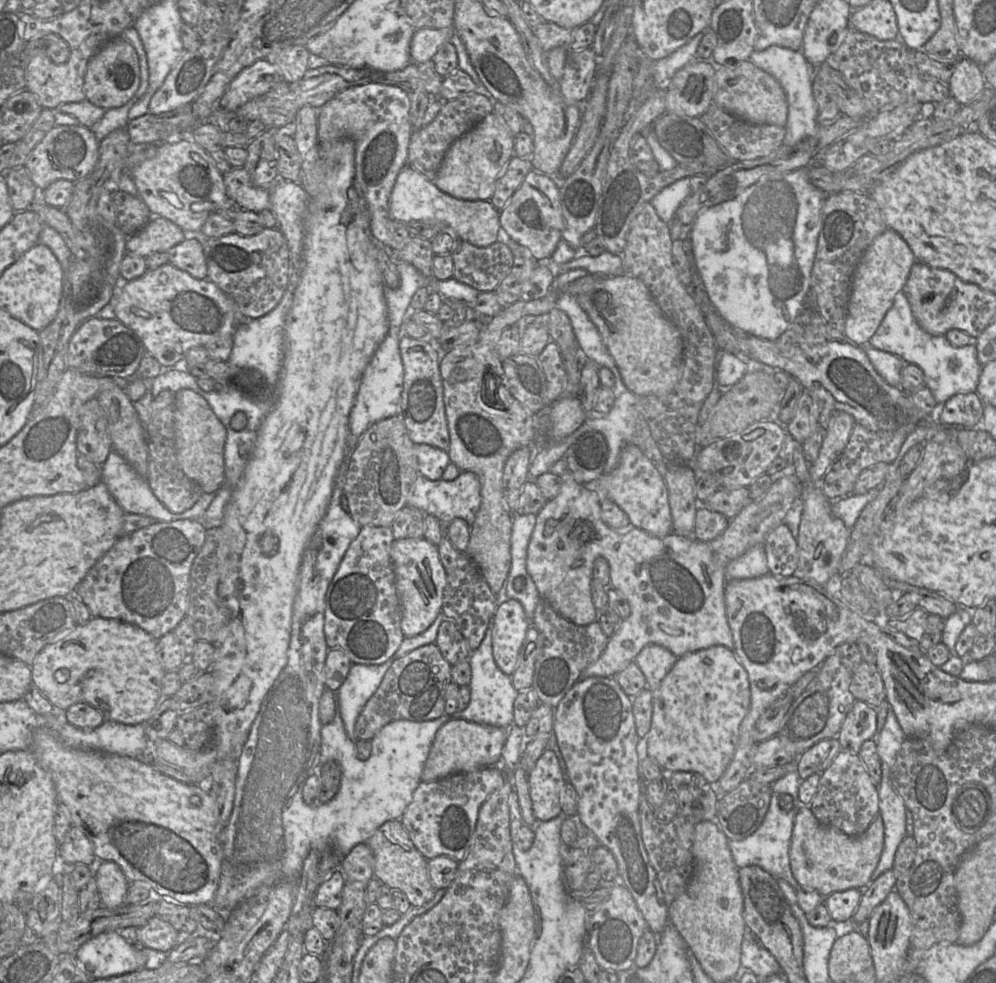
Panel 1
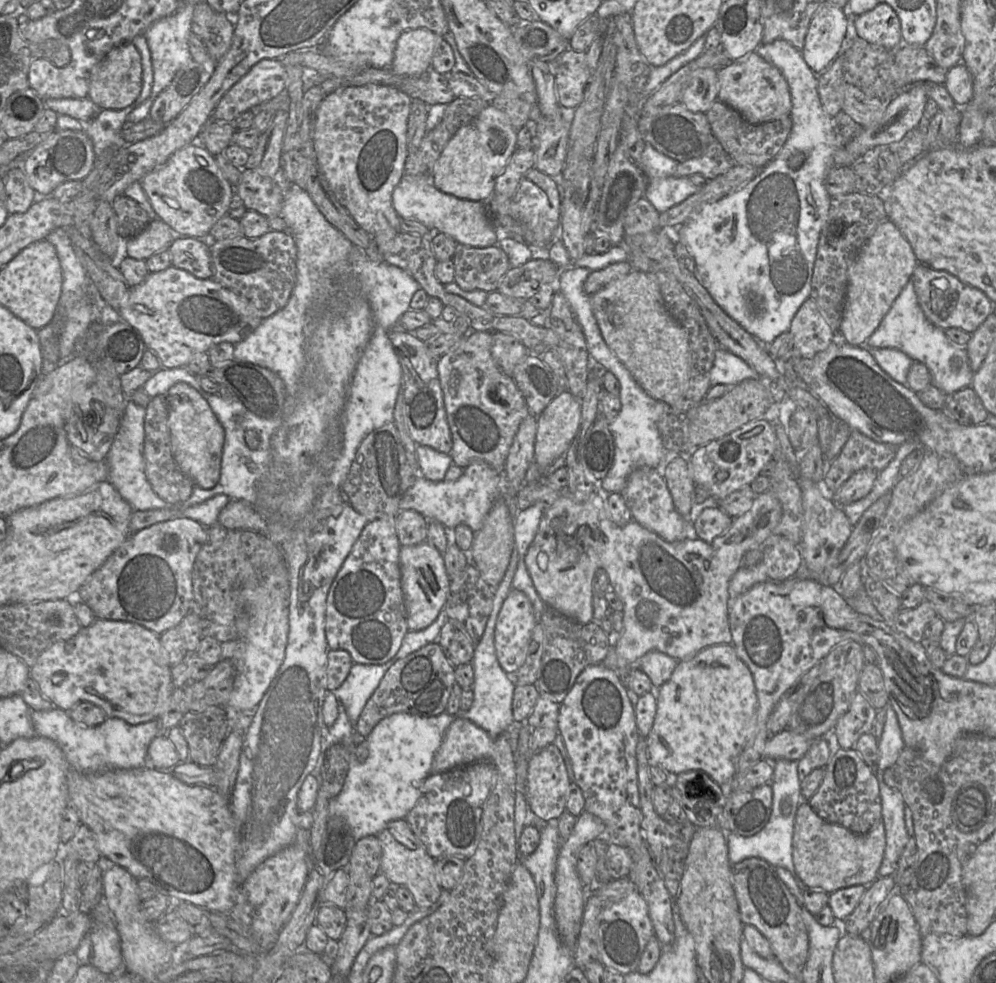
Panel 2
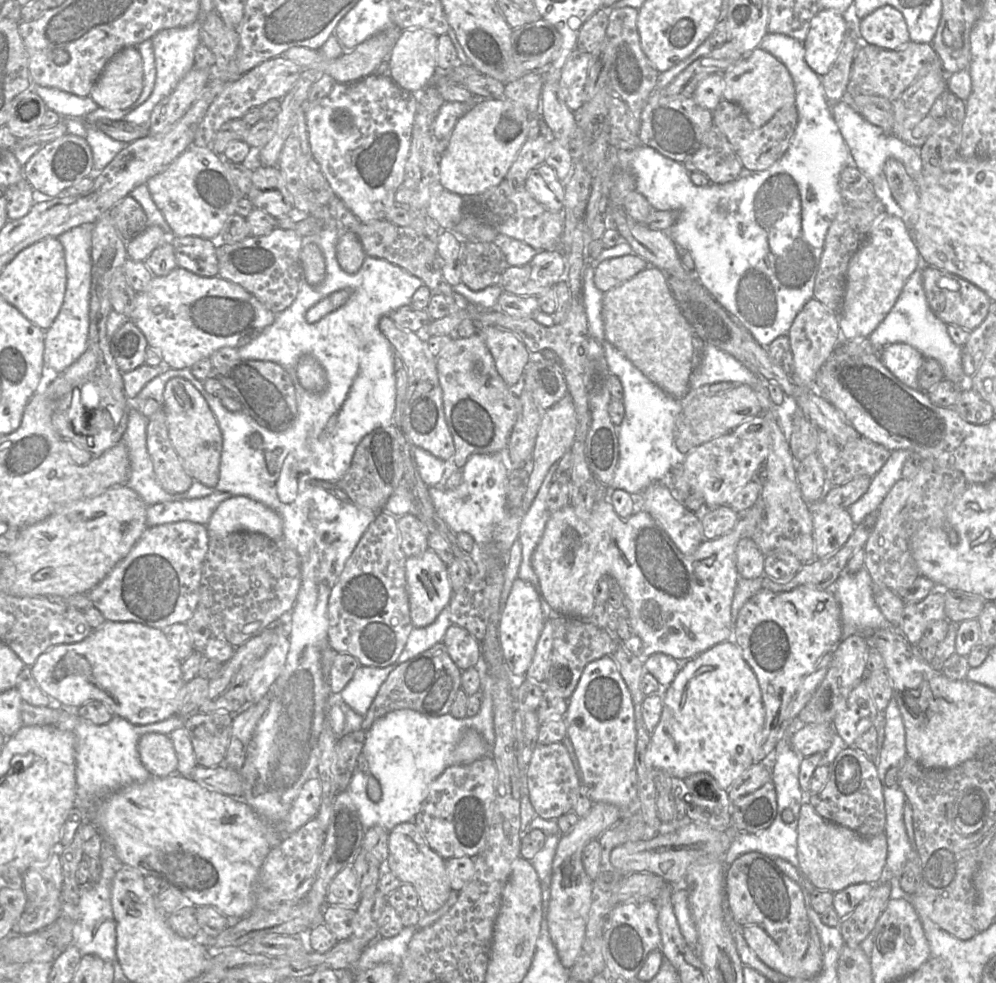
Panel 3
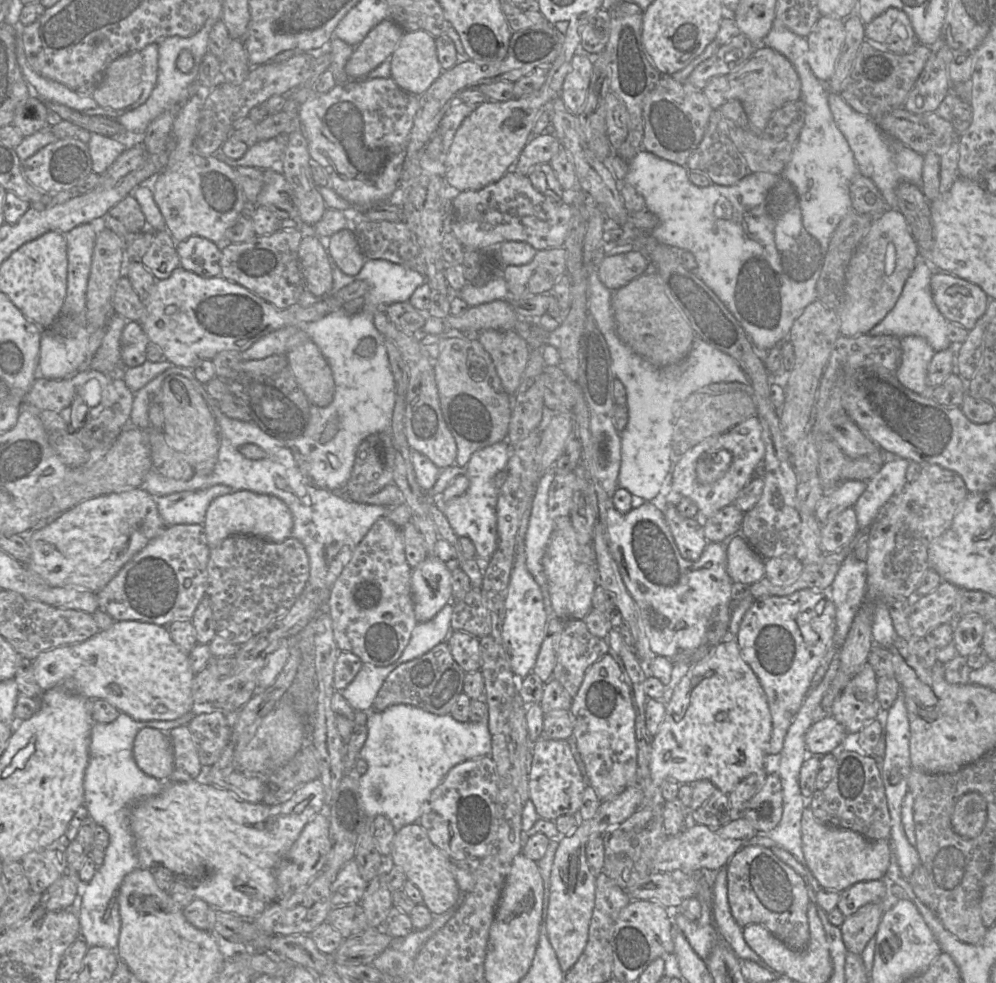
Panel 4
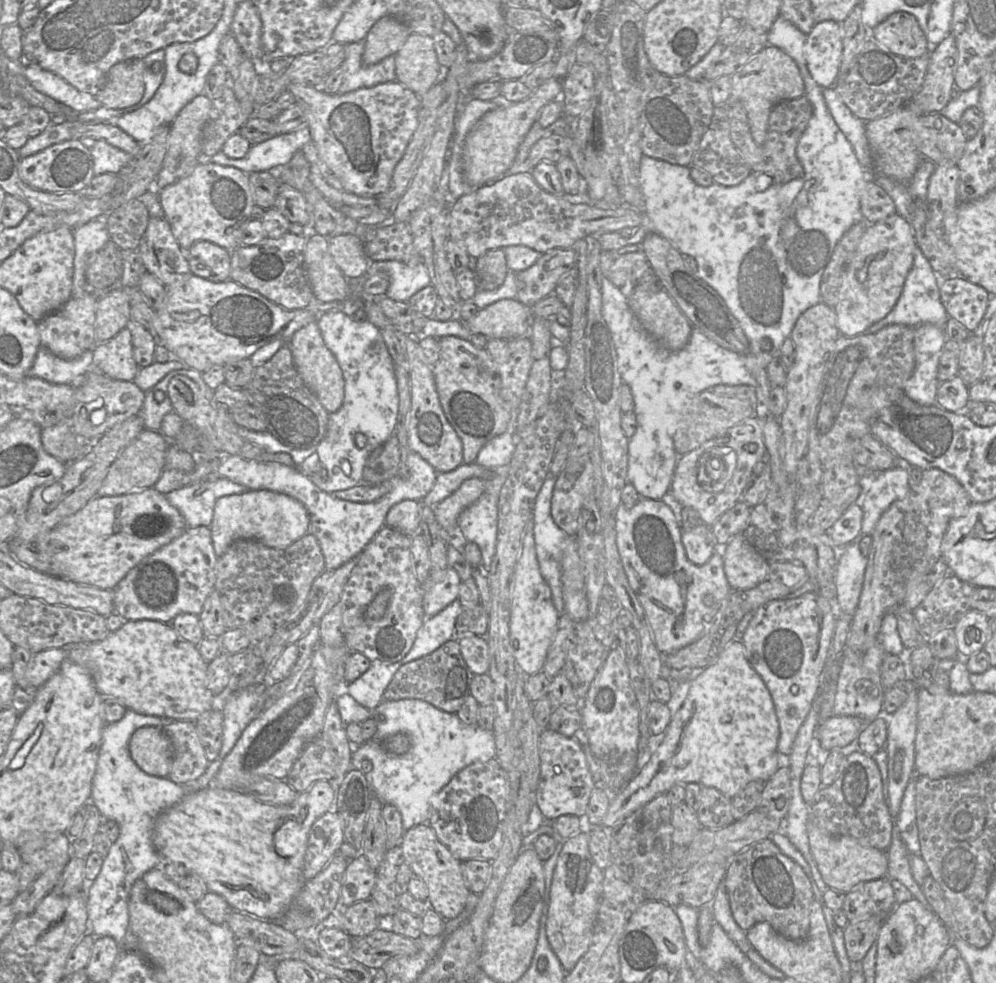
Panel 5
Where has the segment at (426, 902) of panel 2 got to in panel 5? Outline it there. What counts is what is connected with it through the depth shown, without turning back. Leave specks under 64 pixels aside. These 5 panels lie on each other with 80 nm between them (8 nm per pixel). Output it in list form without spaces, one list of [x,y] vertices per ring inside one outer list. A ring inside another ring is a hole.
[[[428,823],[416,825],[405,831],[400,847],[402,861],[409,864],[414,876],[419,877],[428,888],[429,907],[445,920],[456,918],[464,910],[471,893],[463,879],[462,861],[437,838],[435,831]]]

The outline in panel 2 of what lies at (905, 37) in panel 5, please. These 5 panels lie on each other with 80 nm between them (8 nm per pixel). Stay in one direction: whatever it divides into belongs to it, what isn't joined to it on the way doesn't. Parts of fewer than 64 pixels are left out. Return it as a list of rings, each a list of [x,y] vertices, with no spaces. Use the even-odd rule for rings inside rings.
[[[881,2],[855,17],[855,36],[868,43],[896,49],[902,45],[901,24],[893,8]]]

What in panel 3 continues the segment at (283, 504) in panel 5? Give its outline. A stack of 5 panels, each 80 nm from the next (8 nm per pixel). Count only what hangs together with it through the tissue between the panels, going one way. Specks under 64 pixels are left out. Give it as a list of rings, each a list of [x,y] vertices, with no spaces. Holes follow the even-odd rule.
[[[231,496],[222,501],[206,525],[209,535],[251,532],[280,540],[283,522],[278,513],[248,496]]]

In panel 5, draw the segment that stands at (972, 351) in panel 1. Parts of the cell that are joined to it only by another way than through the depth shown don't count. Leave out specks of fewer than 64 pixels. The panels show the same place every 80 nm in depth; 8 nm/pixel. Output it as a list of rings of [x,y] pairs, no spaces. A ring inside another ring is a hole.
[[[916,247],[913,265],[905,279],[903,290],[896,305],[885,318],[874,323],[865,333],[875,333],[892,324],[916,328],[922,324],[930,323],[939,327],[945,327],[949,316],[940,298],[937,276],[920,248]]]

